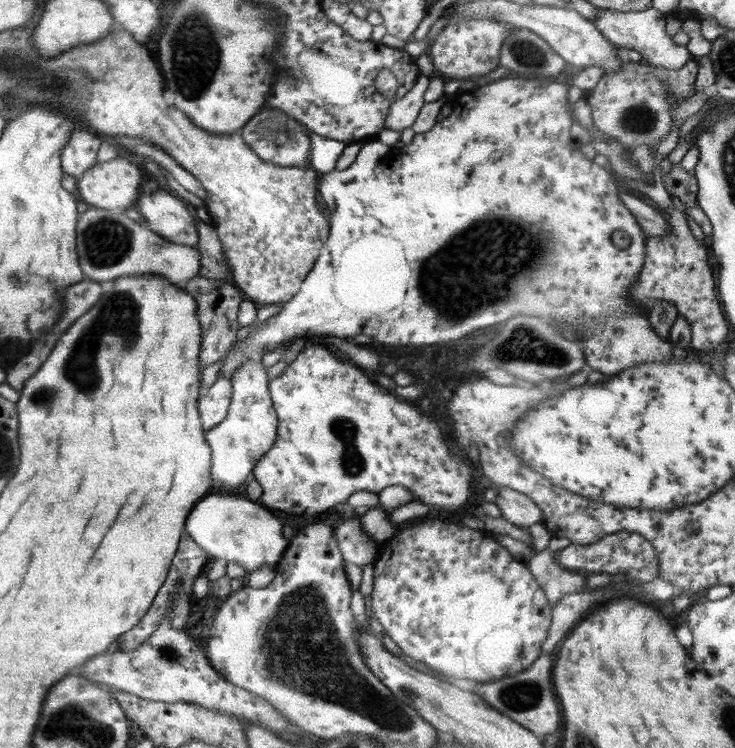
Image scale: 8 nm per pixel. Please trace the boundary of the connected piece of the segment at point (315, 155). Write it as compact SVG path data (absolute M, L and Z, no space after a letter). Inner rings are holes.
M312 131L307 135L309 140L311 140L311 149L307 163L309 167L316 171L317 174L330 173L332 170L335 170L338 158L340 158L347 144L320 136Z

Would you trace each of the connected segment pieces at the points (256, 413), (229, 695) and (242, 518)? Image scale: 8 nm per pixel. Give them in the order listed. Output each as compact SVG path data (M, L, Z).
M257 360L244 363L230 376L233 388L226 418L205 431L211 448L211 478L214 486L220 482L224 486L238 488L253 472L256 462L270 450L277 437L277 412L269 391L267 369Z
M164 617L158 628L139 646L138 649L131 652L108 652L92 656L88 661L81 665L72 674L78 674L91 680L110 687L112 690L129 692L130 694L139 696L146 700L161 702L185 702L199 704L208 710L227 712L231 715L236 715L244 723L252 725L260 725L268 730L282 730L282 732L302 732L289 720L286 720L281 712L278 712L265 698L256 696L253 692L248 692L245 688L240 688L238 685L232 684L226 680L219 672L216 672L208 656L202 651L202 648L196 644L194 639L186 630L178 630L174 627L175 620L169 620Z
M206 494L190 511L185 529L210 558L235 562L250 572L260 567L272 567L275 570L286 556L291 540L283 535L284 522L286 518L258 501Z

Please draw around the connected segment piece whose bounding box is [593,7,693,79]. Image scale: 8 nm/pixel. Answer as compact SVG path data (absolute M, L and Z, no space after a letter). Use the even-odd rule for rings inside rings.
M654 7L648 10L634 12L610 11L605 8L597 8L599 15L595 27L602 33L606 40L610 41L617 48L635 50L642 55L647 63L665 70L671 79L674 72L679 71L686 62L693 57L684 45L676 45L676 42L666 33L666 15L658 12Z

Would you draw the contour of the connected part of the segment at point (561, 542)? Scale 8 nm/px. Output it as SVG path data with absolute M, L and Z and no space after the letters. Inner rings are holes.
M552 537L550 545L542 552L534 551L527 564L552 608L565 594L582 591L586 587L585 573L564 568L554 559L556 551L562 551L570 544L568 539Z

